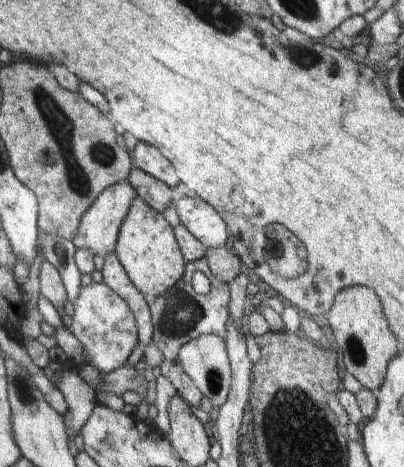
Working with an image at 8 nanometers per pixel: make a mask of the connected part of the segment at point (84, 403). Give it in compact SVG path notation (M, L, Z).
M68 364L63 373L64 377L58 388L67 403L67 410L63 416L66 433L68 438L78 438L82 426L90 417L96 404L95 393L92 387L78 376L76 365Z

